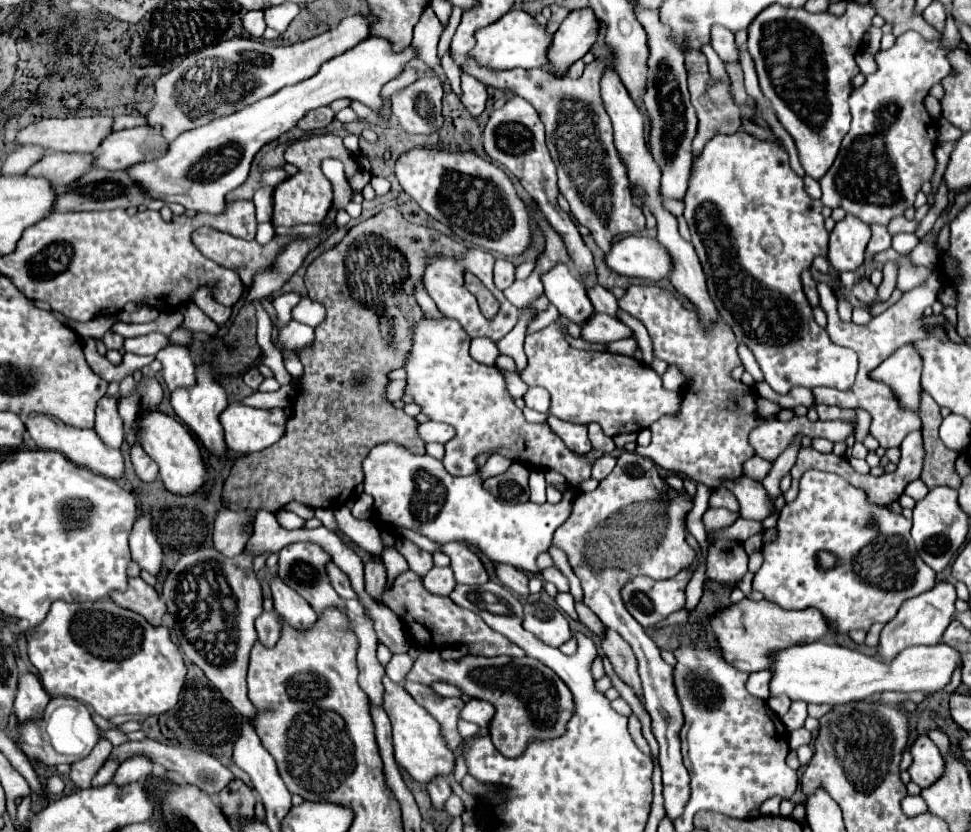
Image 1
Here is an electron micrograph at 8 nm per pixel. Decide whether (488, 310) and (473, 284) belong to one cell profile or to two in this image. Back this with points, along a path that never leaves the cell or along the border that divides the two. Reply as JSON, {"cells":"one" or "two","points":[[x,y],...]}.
{"cells":"one","points":[[488,296]]}

